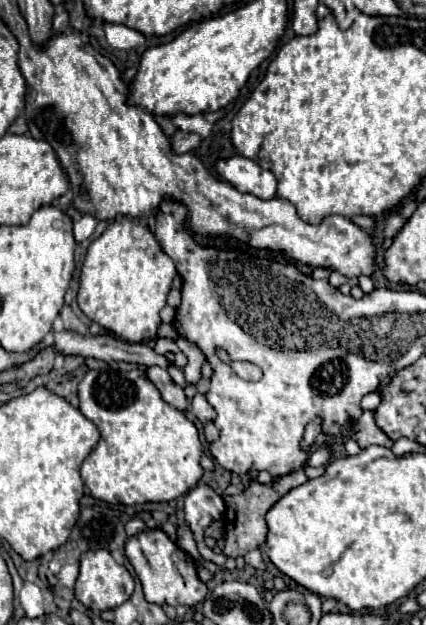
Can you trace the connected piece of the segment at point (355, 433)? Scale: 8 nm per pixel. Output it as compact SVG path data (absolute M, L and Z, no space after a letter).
M364 410L360 414L360 418L354 420L354 424L350 426L350 436L352 436L352 440L358 442L360 448L368 448L372 444L392 448L392 440L376 426L374 412L370 412L370 410Z

